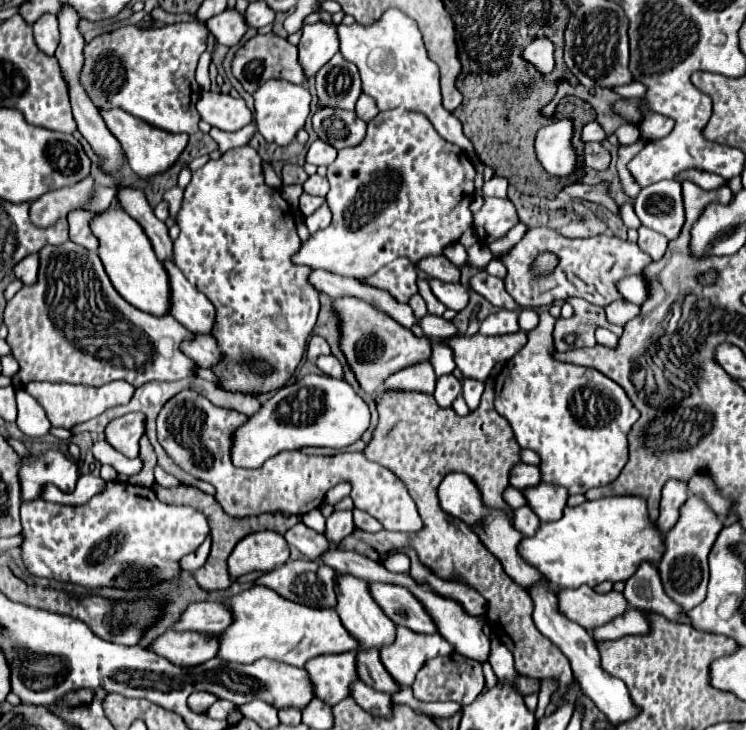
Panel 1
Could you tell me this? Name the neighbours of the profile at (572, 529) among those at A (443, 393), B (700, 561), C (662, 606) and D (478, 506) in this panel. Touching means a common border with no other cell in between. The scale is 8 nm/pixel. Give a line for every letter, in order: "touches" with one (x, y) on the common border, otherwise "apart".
A: apart
B: touches (664, 550)
C: touches (639, 566)
D: touches (528, 561)

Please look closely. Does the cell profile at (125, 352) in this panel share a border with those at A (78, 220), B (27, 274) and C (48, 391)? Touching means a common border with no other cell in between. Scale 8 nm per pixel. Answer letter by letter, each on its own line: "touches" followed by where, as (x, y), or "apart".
A: touches (82, 246)
B: touches (37, 272)
C: touches (82, 384)

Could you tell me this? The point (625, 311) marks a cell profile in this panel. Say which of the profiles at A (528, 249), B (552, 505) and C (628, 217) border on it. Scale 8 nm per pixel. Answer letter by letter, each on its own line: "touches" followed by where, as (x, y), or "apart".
A: touches (612, 302)
B: apart
C: apart

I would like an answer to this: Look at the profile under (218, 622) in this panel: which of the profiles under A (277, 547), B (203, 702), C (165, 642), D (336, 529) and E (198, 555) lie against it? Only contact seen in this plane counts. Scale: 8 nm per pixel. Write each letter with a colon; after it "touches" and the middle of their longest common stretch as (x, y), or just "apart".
A: apart
B: apart
C: touches (194, 630)
D: apart
E: apart

